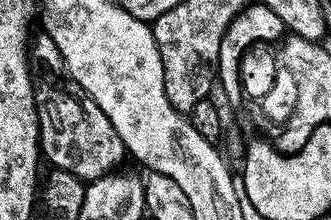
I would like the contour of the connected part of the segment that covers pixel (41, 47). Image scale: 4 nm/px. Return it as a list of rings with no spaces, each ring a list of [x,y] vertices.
[[[43,33],[36,34],[31,36],[28,48],[28,72],[36,93],[41,156],[47,162],[49,159],[55,170],[74,173],[74,177],[85,181],[115,172],[121,166],[119,163],[126,159],[118,129],[110,125],[110,117],[98,109],[95,101],[69,79],[62,53],[58,53],[52,38]]]

